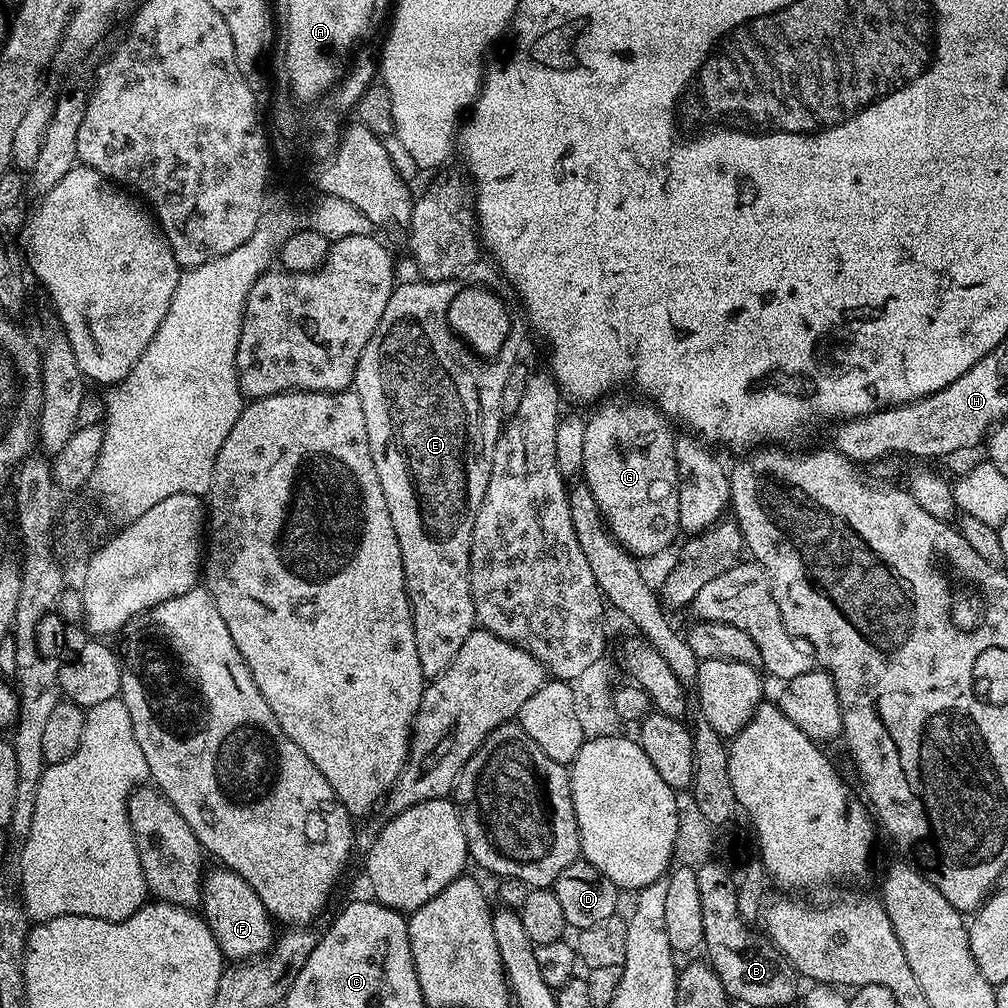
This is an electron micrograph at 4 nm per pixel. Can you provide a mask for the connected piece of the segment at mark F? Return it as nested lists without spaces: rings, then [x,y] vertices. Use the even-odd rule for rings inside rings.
[[[223,866],[217,869],[217,872],[209,871],[202,884],[202,915],[208,921],[208,929],[214,934],[221,952],[229,961],[243,962],[265,955],[274,944],[273,917],[269,916],[266,906],[262,906],[262,898],[254,894],[252,887],[237,872]]]

